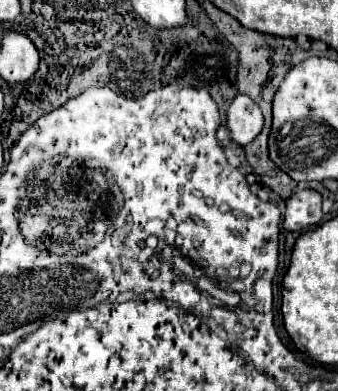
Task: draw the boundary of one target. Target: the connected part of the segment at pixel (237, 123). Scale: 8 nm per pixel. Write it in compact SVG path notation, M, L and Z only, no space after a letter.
M237 95L227 111L227 127L239 145L249 145L263 129L261 107L249 95Z

